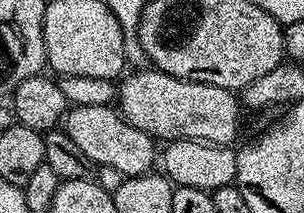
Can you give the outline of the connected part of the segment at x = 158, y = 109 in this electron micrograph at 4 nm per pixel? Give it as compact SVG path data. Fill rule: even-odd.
M152 67L131 73L120 82L122 85L116 90L115 97L119 102L121 116L139 127L139 131L154 139L162 137L165 143L191 139L212 141L215 145L234 144L233 140L241 129L243 114L243 106L234 90L198 81L184 81Z

